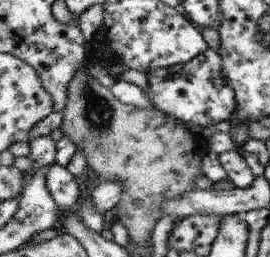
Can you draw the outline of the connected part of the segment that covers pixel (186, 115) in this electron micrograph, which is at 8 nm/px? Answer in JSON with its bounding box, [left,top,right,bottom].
[144,54,235,128]

